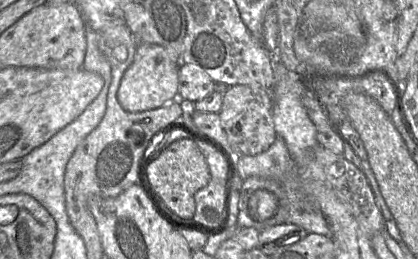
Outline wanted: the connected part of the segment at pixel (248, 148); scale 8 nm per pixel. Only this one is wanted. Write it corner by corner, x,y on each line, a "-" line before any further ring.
246,84
230,85
223,94
219,117
231,149
236,155
262,153
271,146
277,137
272,115
272,91
263,87

